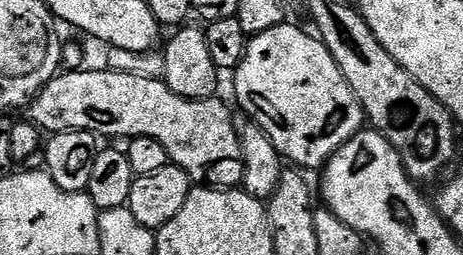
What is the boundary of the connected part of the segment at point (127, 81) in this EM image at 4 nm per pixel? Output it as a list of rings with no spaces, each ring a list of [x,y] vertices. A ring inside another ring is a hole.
[[[109,67],[103,69],[90,69],[77,72],[59,72],[58,76],[51,79],[37,97],[34,98],[32,104],[28,109],[29,120],[33,121],[39,129],[45,131],[47,134],[53,135],[55,133],[67,133],[69,129],[83,129],[89,133],[97,133],[99,138],[106,139],[106,137],[123,137],[129,139],[131,137],[151,137],[160,143],[164,143],[164,147],[168,151],[171,162],[179,165],[190,177],[191,182],[197,183],[202,187],[217,187],[220,189],[232,189],[242,184],[242,176],[246,168],[244,167],[244,159],[242,158],[242,141],[238,137],[238,126],[236,124],[236,117],[230,114],[230,109],[224,102],[218,101],[217,96],[208,97],[204,101],[190,101],[187,97],[176,95],[176,91],[168,88],[165,80],[156,77],[141,77],[140,75],[132,75],[131,73],[120,73]]]

